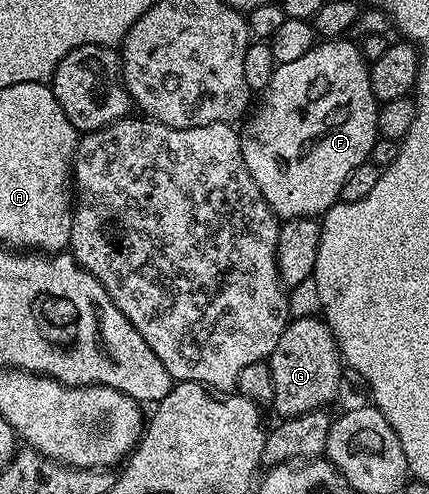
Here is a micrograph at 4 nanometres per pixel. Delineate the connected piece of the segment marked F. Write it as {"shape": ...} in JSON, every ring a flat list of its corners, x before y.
{"shape":[[346,37,320,41,312,50,305,52,305,56,292,60,289,64,276,65,273,80,269,80,267,87,258,95,257,105,250,111,246,121,242,123,239,143,241,144,241,156,245,160,245,168,249,168,249,176,253,176,257,188,261,188,261,196,265,196,269,208,280,220,289,218,318,219,320,216,326,215,339,201,341,184,345,184,349,172,353,172,353,168,357,168,357,164,370,159,375,139,379,137,377,116,381,104,373,96,373,88,369,84,369,64,363,59,363,53,360,52,358,45,354,41,352,43,347,41]]}

